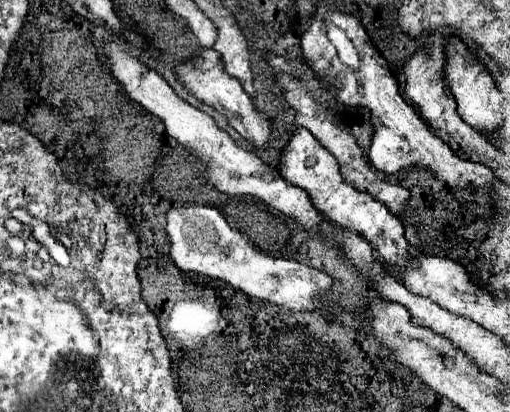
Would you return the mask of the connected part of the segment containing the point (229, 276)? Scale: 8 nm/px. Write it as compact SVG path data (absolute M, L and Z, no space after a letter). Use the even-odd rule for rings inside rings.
M182 205L170 207L166 213L166 235L170 241L168 257L182 269L212 279L222 279L234 289L244 291L248 297L258 297L292 311L318 311L322 305L316 301L320 293L330 291L334 279L326 273L302 265L298 261L274 259L254 249L250 241L234 231L220 211L212 205Z

